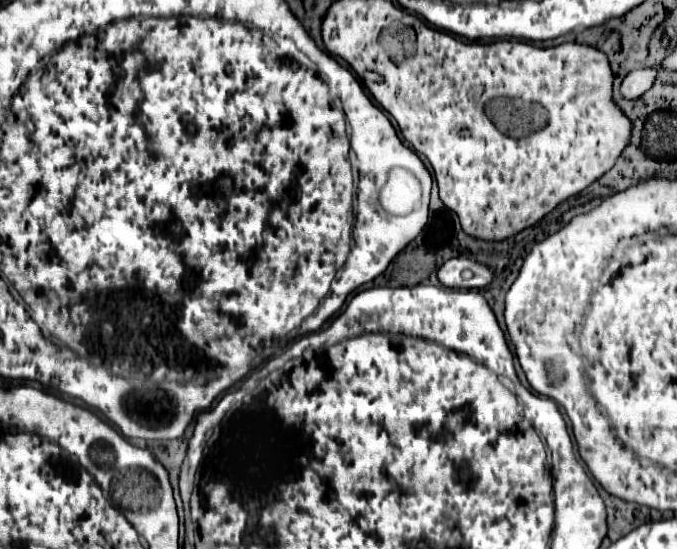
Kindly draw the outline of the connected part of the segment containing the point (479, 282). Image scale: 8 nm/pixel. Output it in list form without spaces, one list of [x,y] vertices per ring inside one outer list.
[[[455,257],[441,265],[437,271],[439,281],[453,289],[483,289],[495,279],[495,267],[477,263],[473,259]]]

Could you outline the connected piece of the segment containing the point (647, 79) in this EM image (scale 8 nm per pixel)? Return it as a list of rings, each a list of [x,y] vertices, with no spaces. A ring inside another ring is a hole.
[[[655,69],[631,71],[631,73],[623,79],[619,91],[621,91],[621,95],[623,95],[625,99],[637,99],[637,97],[641,97],[641,95],[653,85],[653,79],[655,79]]]

